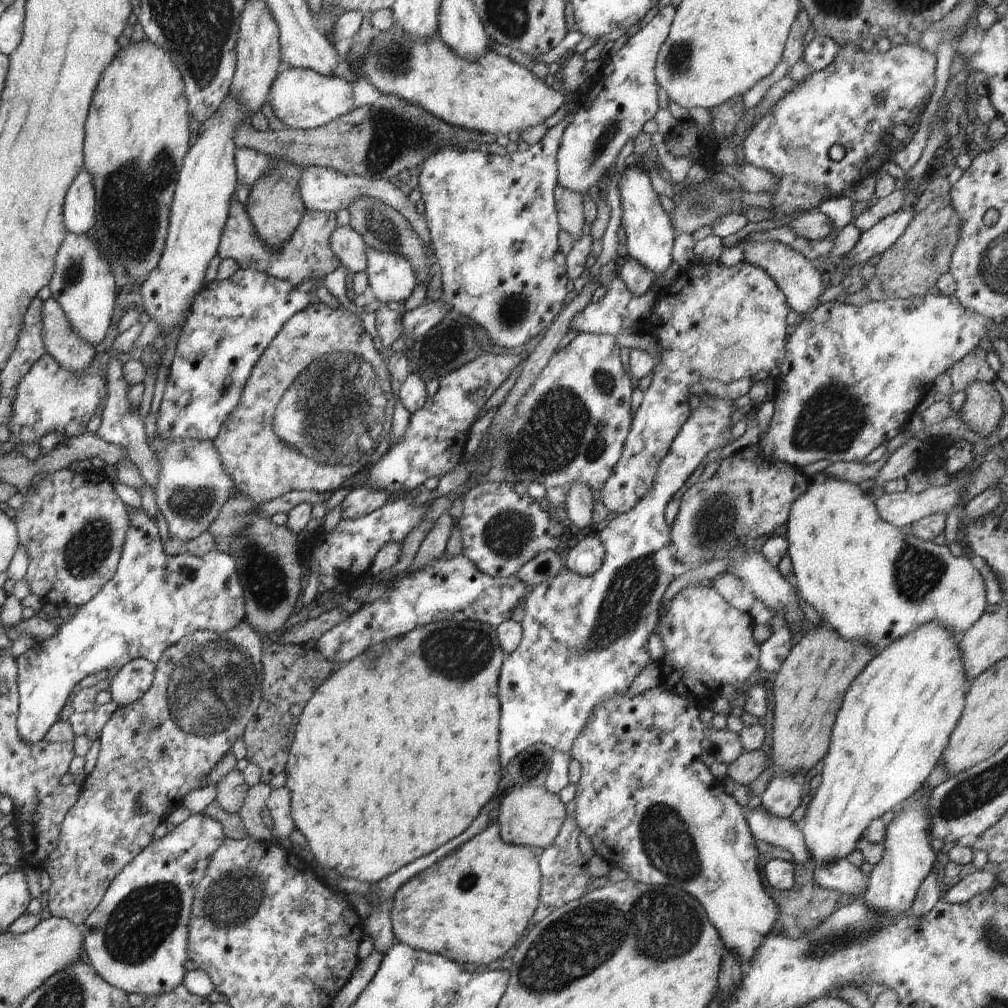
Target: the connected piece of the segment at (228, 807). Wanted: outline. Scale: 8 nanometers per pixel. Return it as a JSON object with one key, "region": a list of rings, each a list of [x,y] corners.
{"region":[[[233,769],[216,784],[216,802],[229,814],[237,814],[244,805],[249,787],[244,781],[242,771]]]}

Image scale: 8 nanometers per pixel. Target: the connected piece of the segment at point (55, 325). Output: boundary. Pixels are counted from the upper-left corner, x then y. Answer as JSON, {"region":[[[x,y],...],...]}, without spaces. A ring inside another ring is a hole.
{"region":[[[52,297],[44,304],[42,323],[42,340],[47,354],[64,370],[82,372],[92,364],[95,348],[74,332],[60,304]]]}

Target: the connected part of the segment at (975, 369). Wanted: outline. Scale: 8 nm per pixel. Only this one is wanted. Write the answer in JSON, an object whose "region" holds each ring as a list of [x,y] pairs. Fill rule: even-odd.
{"region":[[[980,347],[956,362],[947,373],[952,379],[953,392],[964,391],[968,384],[975,381],[994,383],[998,378],[994,370],[988,365],[987,352]]]}

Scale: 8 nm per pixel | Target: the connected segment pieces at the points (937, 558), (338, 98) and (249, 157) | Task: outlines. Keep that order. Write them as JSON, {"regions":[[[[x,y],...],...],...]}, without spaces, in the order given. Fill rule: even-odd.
{"regions":[[[[824,472],[812,474],[808,478],[810,479],[808,490],[792,504],[789,518],[786,522],[787,556],[792,562],[792,570],[796,580],[794,586],[799,598],[804,599],[805,602],[812,606],[822,619],[823,624],[832,628],[840,638],[844,638],[844,640],[860,640],[864,644],[870,642],[872,648],[878,646],[878,650],[881,651],[892,645],[892,642],[904,638],[908,632],[912,632],[918,626],[928,624],[928,622],[938,622],[942,628],[946,628],[948,632],[952,632],[956,638],[959,638],[965,634],[966,630],[972,627],[972,624],[982,614],[985,614],[987,600],[984,580],[982,580],[980,572],[972,566],[972,562],[970,562],[967,554],[957,558],[951,554],[951,550],[947,546],[938,546],[932,541],[926,541],[914,535],[908,536],[901,532],[900,529],[892,526],[892,524],[886,523],[878,516],[874,501],[867,494],[865,486],[830,477]]],[[[283,67],[275,76],[269,98],[274,115],[288,129],[314,129],[344,114],[350,114],[354,108],[354,86],[337,77],[326,77],[306,68]]],[[[237,148],[235,150],[235,166],[239,182],[251,188],[254,186],[254,182],[260,180],[268,172],[272,161],[266,154],[256,150]]]]}

